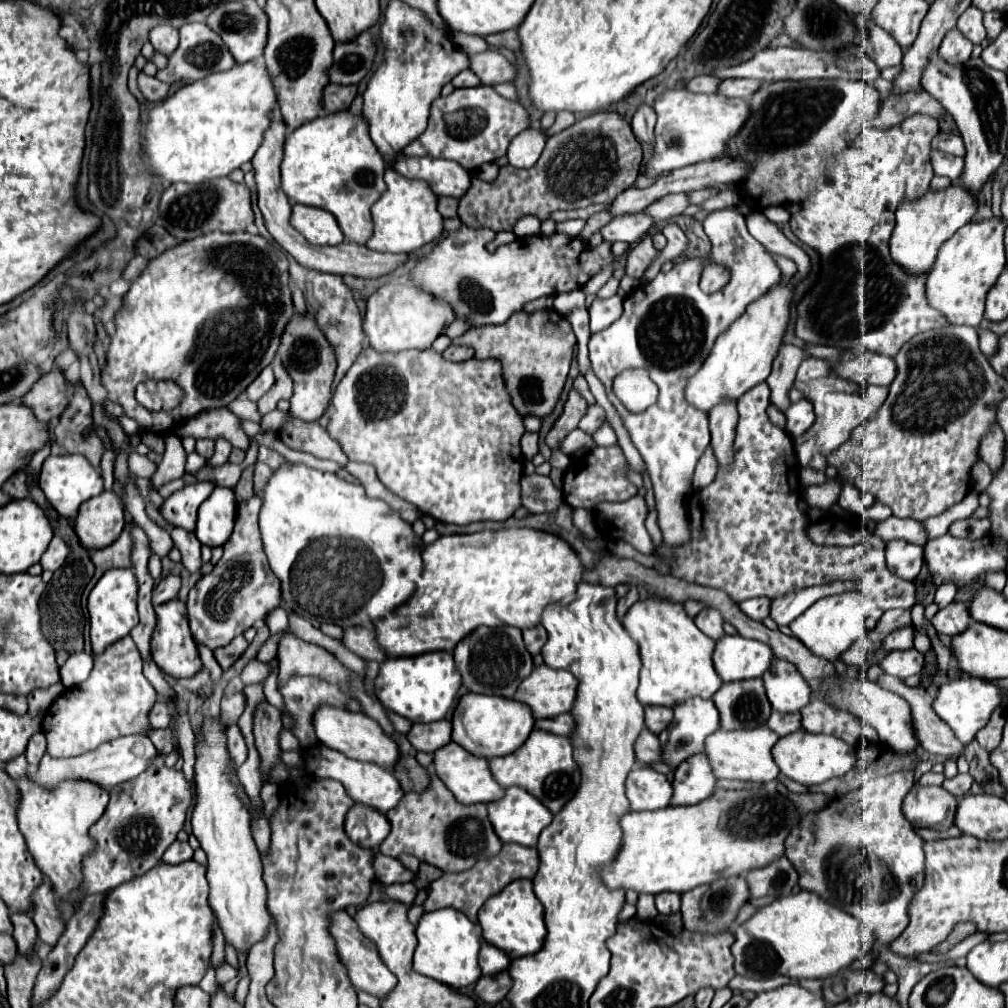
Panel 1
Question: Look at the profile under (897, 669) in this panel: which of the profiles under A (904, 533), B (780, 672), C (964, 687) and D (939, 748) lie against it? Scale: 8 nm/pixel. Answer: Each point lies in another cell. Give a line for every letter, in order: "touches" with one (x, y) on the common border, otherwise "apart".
A: apart
B: apart
C: apart
D: touches (893, 676)

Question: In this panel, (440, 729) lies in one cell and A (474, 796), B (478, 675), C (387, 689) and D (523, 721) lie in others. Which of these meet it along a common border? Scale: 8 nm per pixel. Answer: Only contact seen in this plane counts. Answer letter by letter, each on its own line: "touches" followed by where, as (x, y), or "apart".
A: touches (441, 746)
B: apart
C: touches (430, 722)
D: touches (451, 727)

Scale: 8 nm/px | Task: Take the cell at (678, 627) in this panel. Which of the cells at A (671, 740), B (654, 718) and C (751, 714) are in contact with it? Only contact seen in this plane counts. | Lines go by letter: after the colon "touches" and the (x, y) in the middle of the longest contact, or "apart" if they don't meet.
A: touches (691, 698)
B: touches (659, 705)
C: touches (717, 690)

